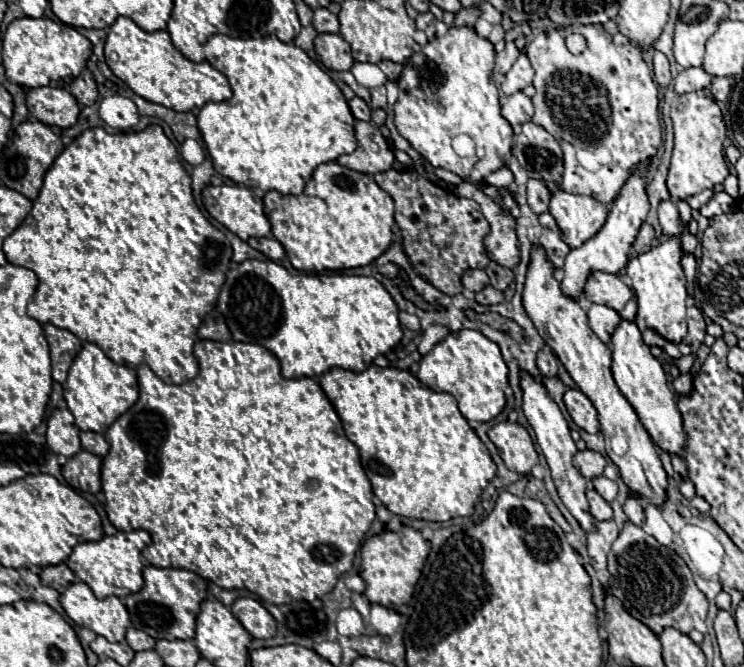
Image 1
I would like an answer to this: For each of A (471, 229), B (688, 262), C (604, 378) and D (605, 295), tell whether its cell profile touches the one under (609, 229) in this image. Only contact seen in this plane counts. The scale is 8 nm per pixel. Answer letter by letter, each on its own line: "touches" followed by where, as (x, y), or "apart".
A: apart
B: apart
C: touches (563, 293)
D: touches (594, 273)

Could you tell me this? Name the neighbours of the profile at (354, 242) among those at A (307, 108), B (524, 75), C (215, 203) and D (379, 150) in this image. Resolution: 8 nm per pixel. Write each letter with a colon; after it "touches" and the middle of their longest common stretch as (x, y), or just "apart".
A: touches (305, 184)
B: apart
C: touches (266, 217)
D: touches (353, 169)

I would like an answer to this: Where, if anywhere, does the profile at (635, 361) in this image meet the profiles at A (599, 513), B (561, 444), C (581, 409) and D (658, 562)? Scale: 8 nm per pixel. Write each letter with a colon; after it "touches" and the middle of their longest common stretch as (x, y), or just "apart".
A: apart
B: apart
C: apart
D: apart

